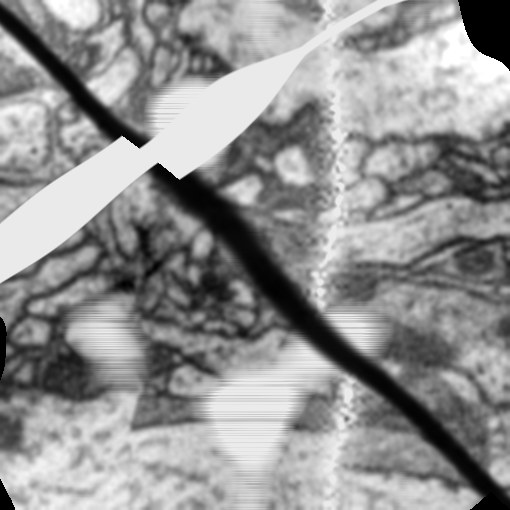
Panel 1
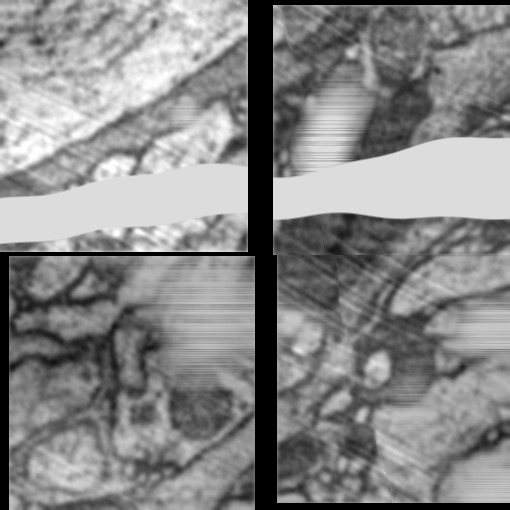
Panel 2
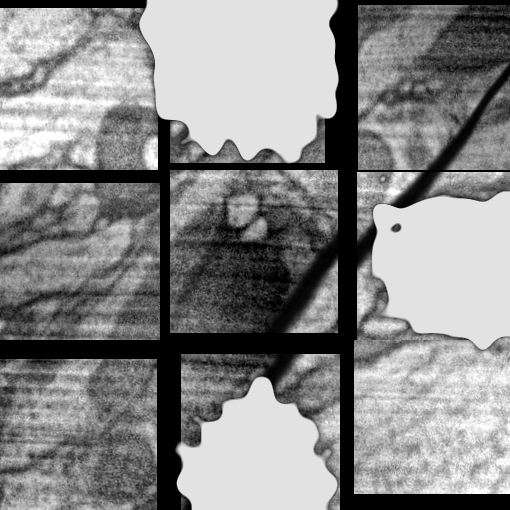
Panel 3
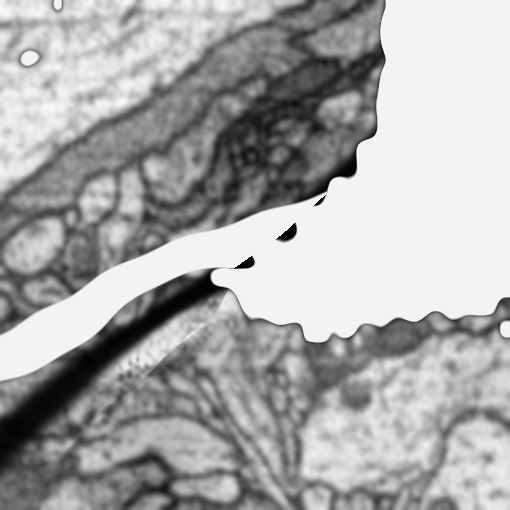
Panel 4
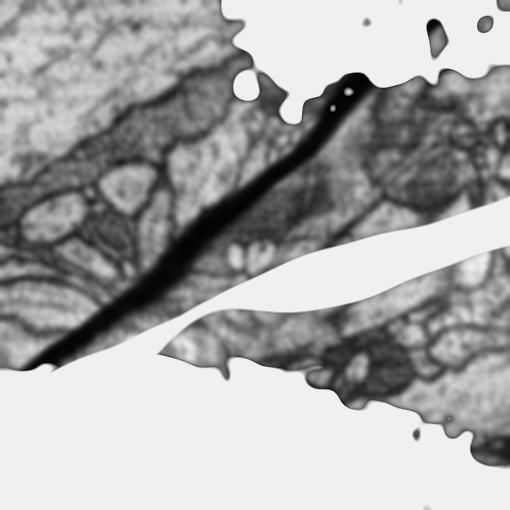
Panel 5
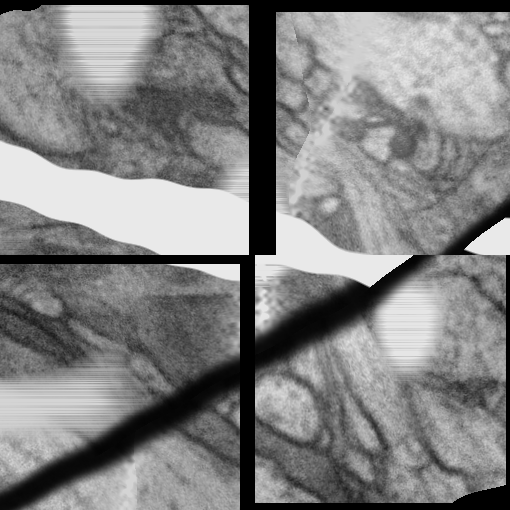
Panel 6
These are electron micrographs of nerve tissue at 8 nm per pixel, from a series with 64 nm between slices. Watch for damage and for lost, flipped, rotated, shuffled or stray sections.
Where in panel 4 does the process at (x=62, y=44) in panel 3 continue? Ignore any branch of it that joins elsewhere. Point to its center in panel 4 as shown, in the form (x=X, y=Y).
(x=494, y=505)

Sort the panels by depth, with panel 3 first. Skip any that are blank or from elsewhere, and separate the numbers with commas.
3, 2, 1, 5, 6, 4

